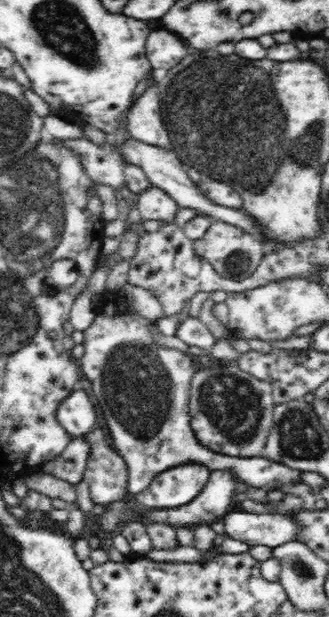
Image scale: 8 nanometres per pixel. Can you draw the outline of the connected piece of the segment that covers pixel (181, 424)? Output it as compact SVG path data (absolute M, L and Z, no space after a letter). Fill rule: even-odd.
M116 299L114 303L116 311L112 317L96 313L94 323L83 331L82 357L78 357L78 363L86 379L90 381L92 395L96 399L96 405L100 407L100 412L110 437L112 437L112 447L120 453L127 465L128 483L125 486L127 502L134 503L134 499L150 485L153 477L157 473L164 471L165 468L176 467L177 464L197 463L204 464L210 471L230 470L232 476L238 481L244 481L250 487L267 487L268 491L280 491L281 486L290 483L301 483L299 475L302 471L292 469L281 463L272 461L264 455L260 457L232 457L219 454L215 451L204 448L193 435L189 418L189 396L192 377L196 372L196 367L190 355L156 345L154 335L152 335L152 320L138 314L134 308L128 305L126 299ZM106 365L112 367L114 373L106 375Z

